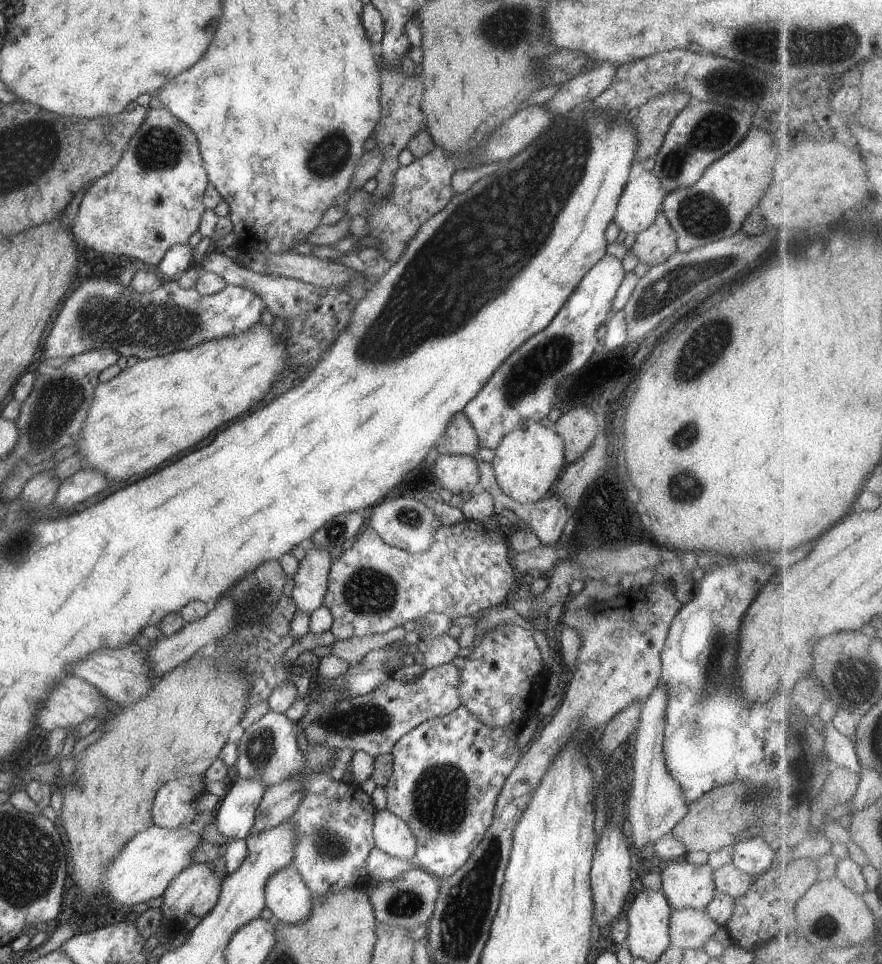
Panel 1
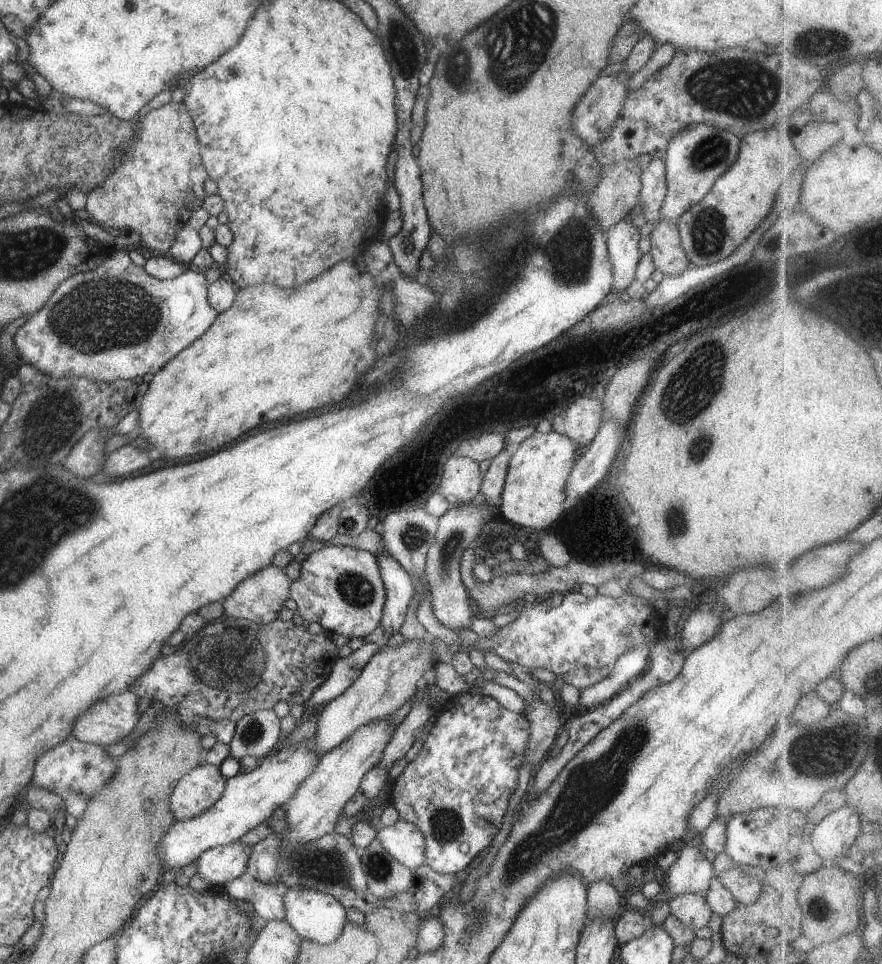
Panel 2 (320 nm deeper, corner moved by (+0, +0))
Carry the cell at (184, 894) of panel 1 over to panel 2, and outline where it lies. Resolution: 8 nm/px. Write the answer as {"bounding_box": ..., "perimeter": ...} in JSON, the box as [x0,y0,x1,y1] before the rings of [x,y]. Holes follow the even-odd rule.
{"bounding_box":[197,841,252,890],"perimeter":[[[234,841],[205,850],[197,858],[197,873],[205,878],[210,888],[223,890],[226,882],[247,874],[252,847],[242,841]]]}

